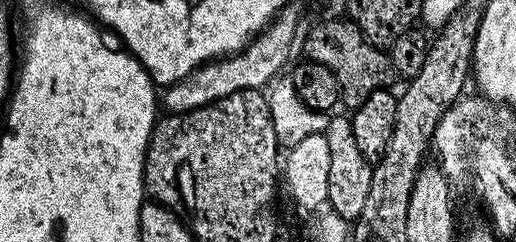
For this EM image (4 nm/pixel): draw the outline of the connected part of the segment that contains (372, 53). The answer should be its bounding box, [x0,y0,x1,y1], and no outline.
[303,19,394,110]

